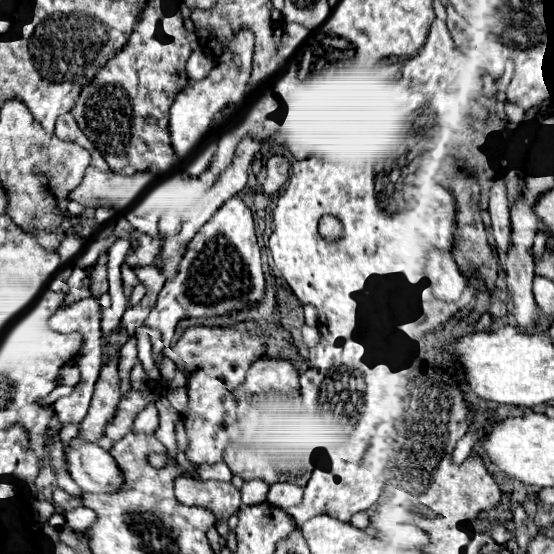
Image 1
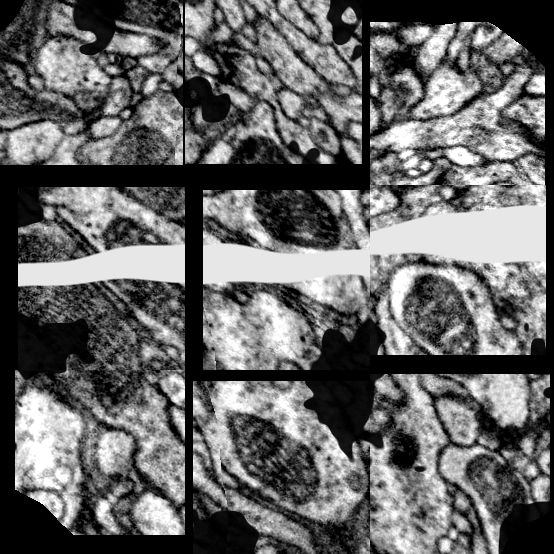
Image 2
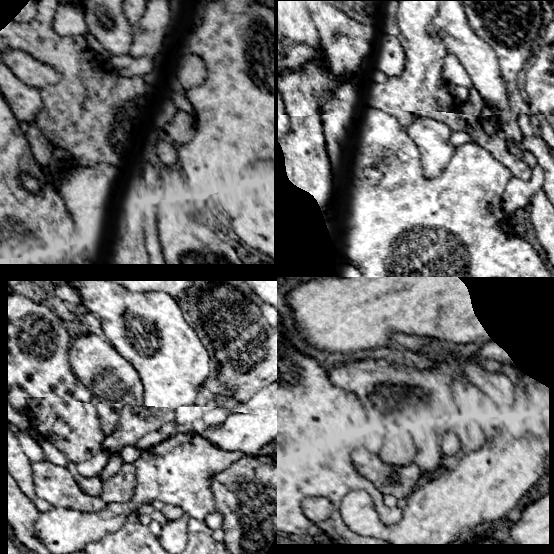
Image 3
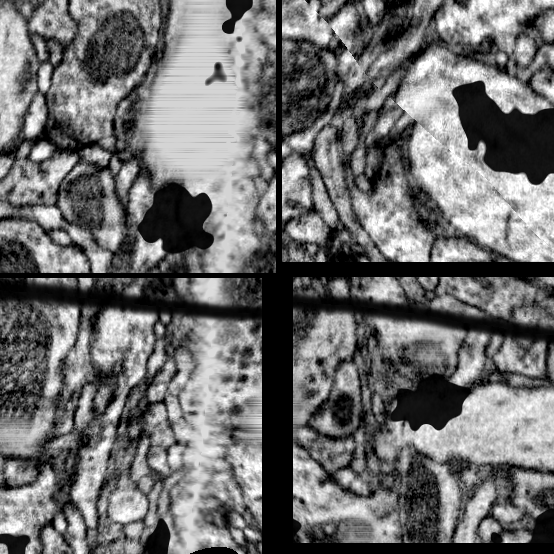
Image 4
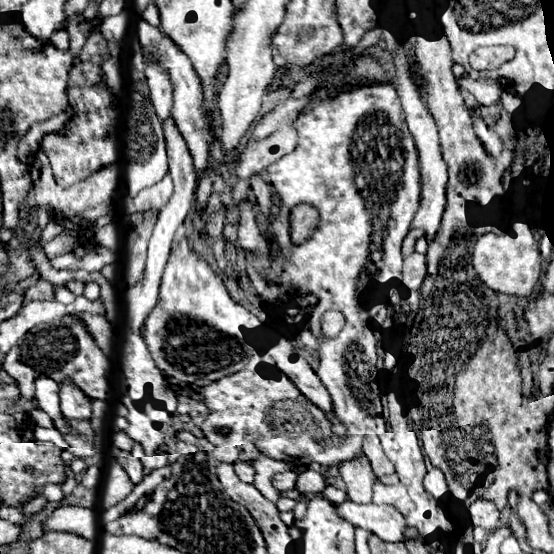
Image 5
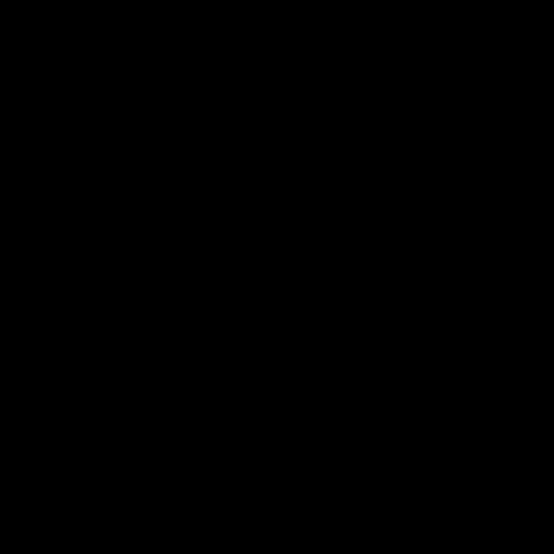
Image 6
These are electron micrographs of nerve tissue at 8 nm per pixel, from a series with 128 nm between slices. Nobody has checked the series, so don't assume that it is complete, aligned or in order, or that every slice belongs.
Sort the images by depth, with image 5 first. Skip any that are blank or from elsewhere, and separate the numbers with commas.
5, 2, 1, 3, 4

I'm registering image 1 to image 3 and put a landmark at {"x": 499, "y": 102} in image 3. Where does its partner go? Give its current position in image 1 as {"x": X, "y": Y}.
{"x": 150, "y": 315}

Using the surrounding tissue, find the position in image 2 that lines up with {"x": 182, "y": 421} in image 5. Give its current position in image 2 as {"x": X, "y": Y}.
{"x": 216, "y": 77}

